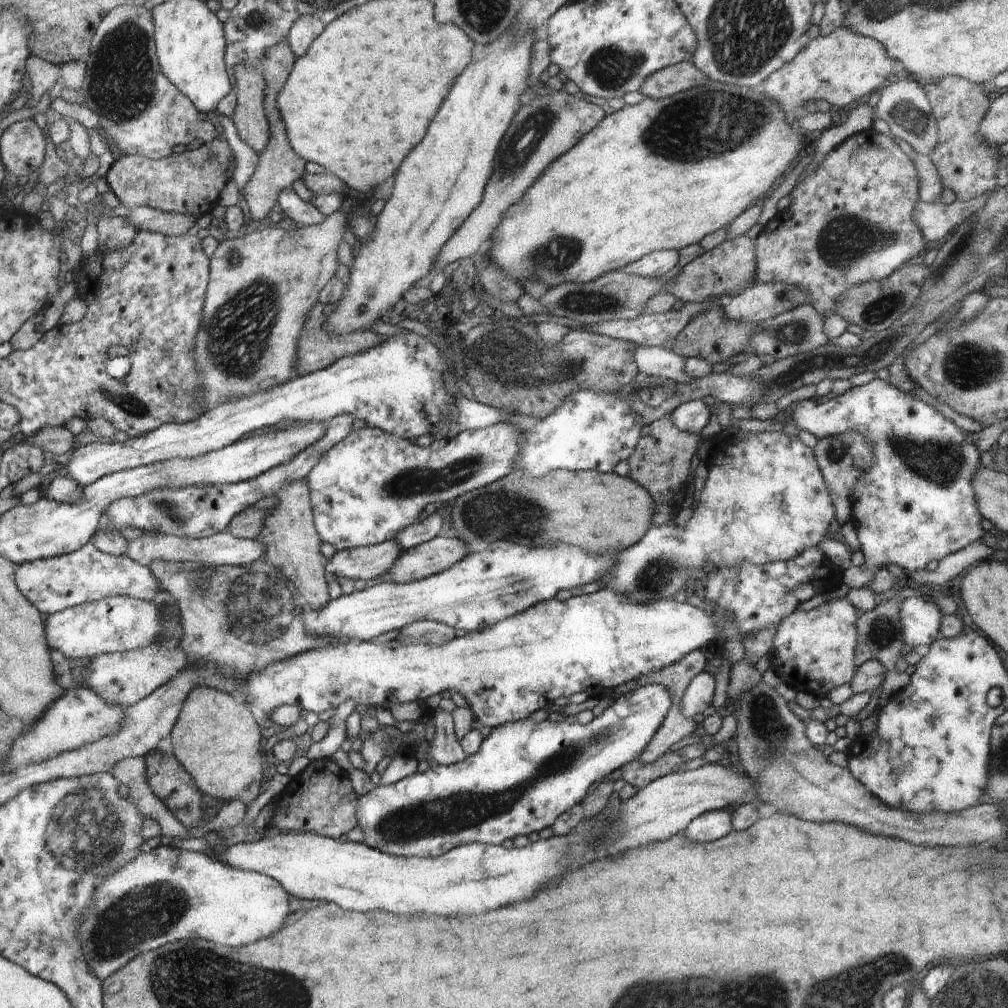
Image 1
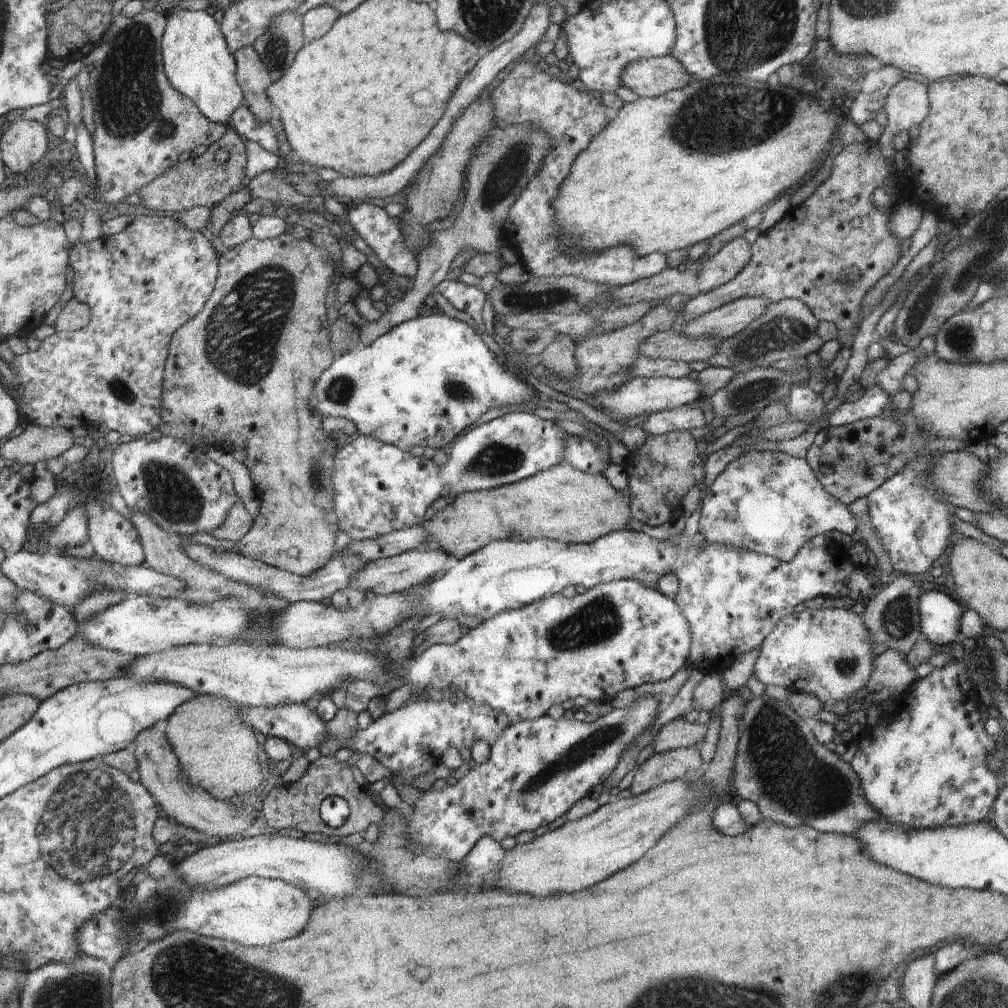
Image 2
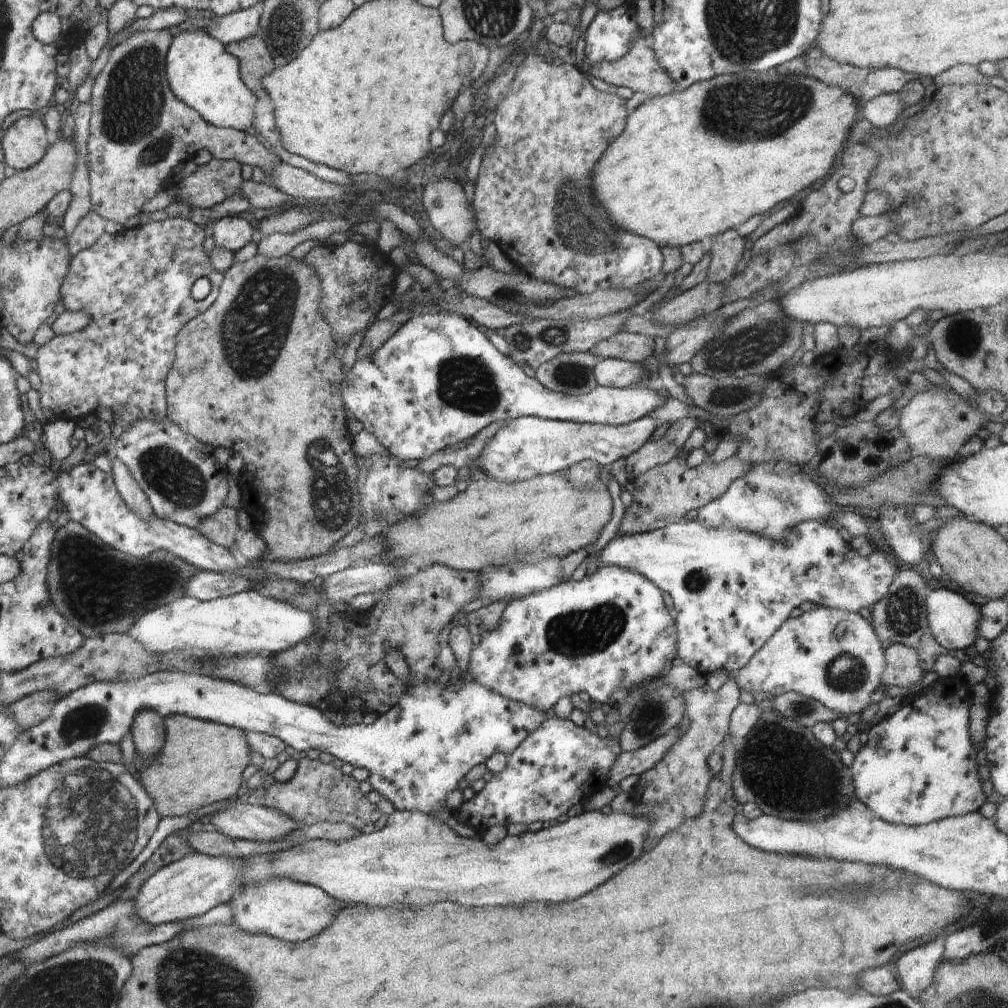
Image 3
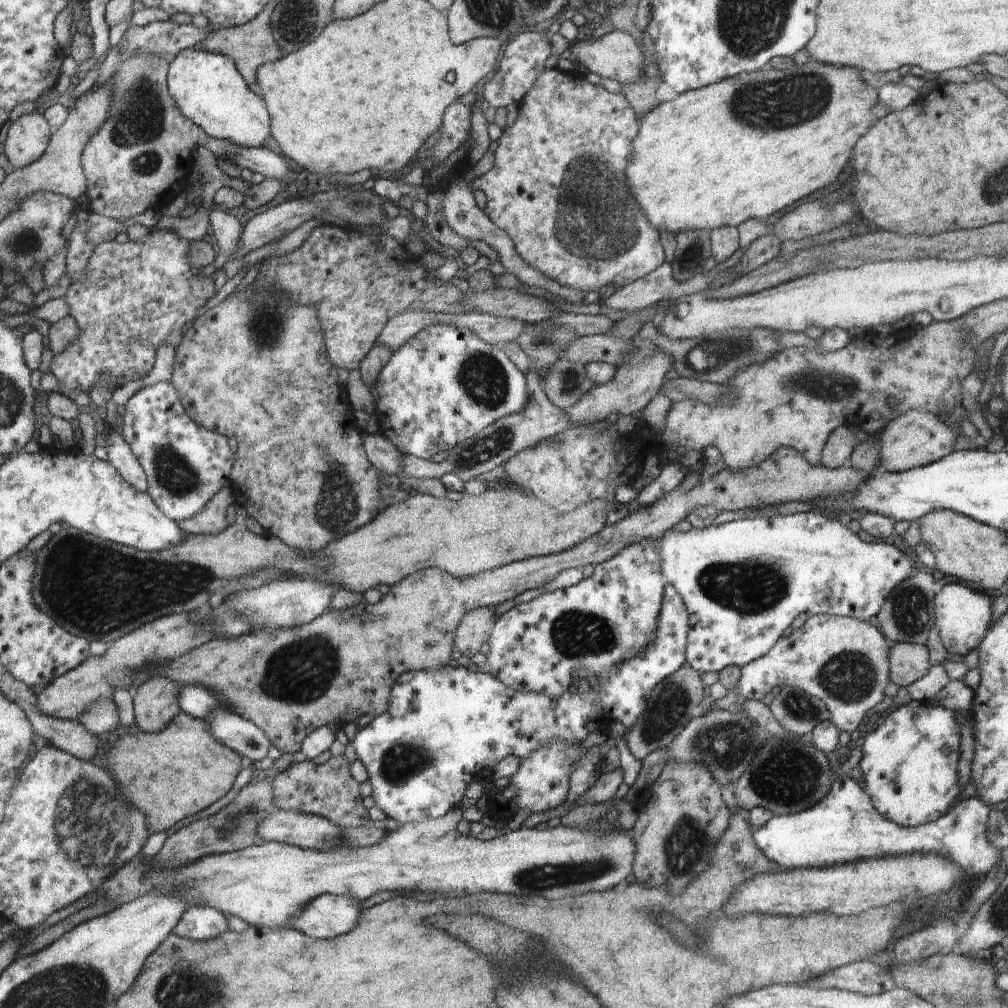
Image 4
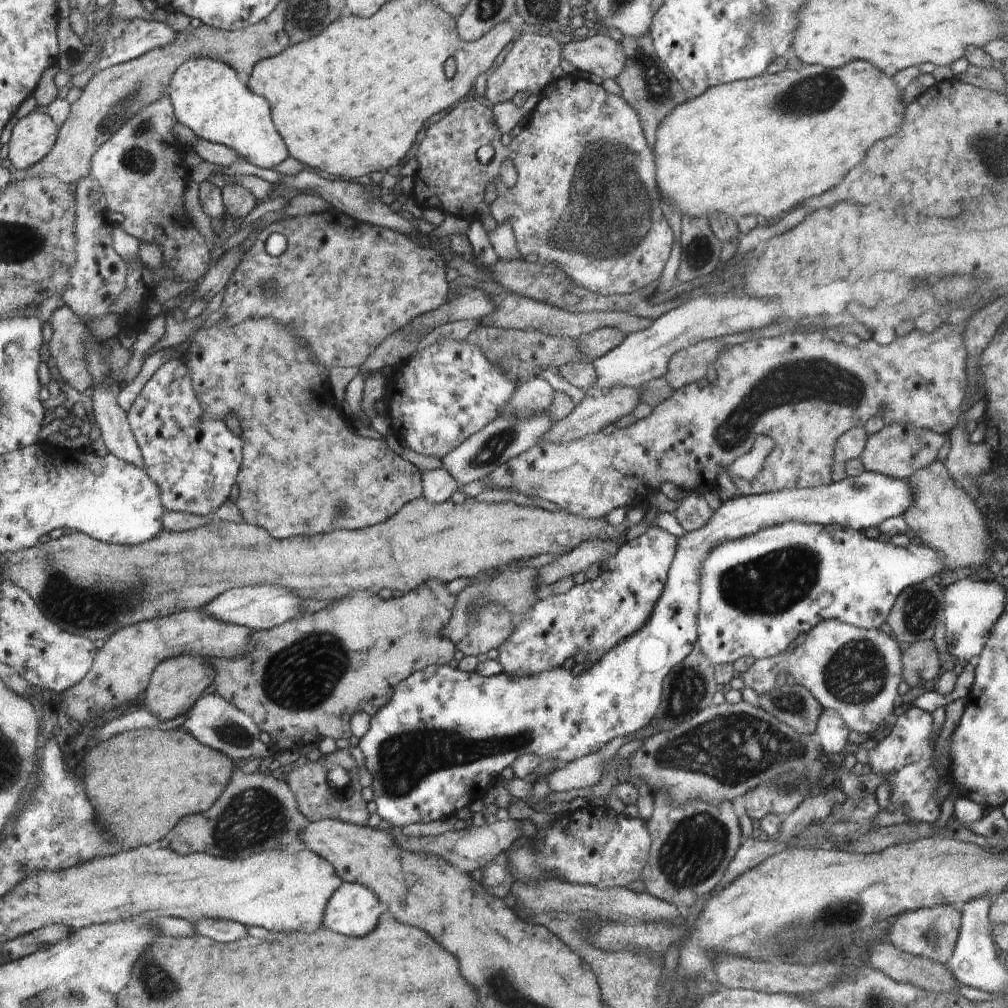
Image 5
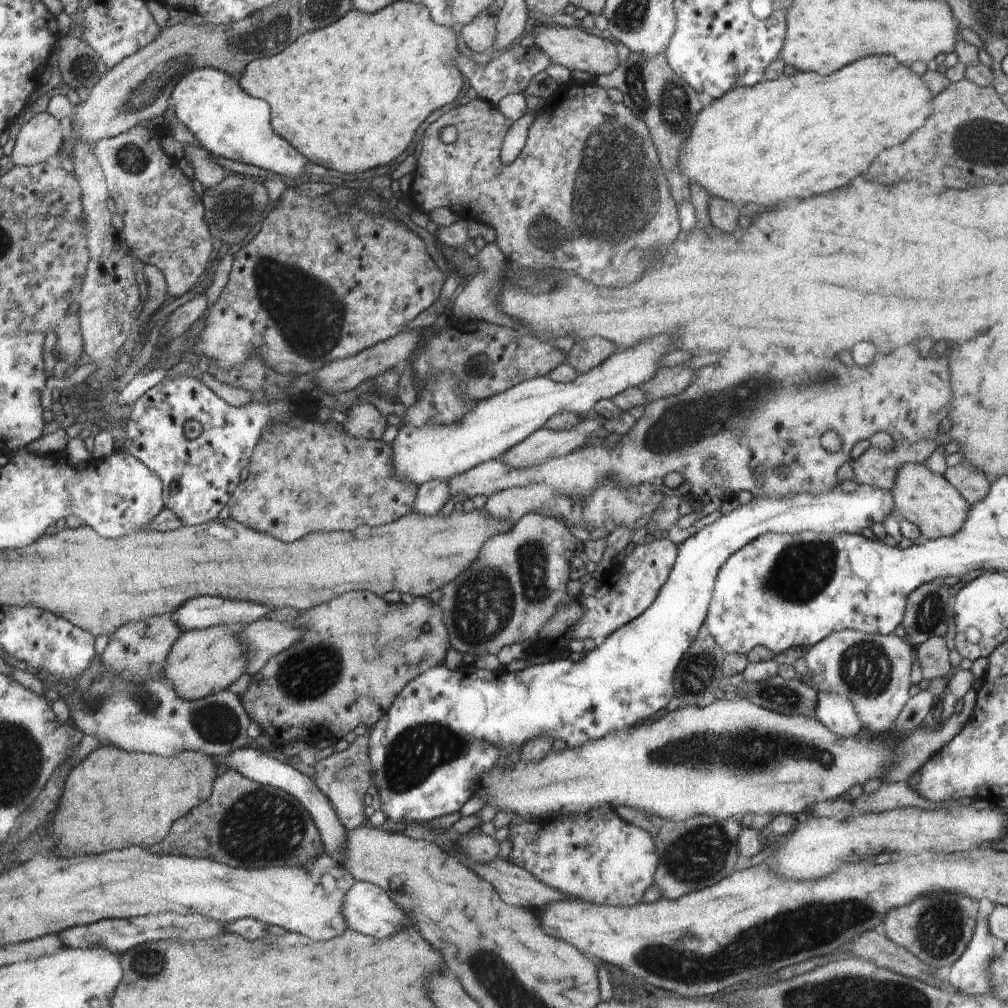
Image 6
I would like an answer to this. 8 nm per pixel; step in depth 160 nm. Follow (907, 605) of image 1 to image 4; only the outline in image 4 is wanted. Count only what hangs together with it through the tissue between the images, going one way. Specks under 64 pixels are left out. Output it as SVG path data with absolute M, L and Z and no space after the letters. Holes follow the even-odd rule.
M949 583L935 594L935 621L947 652L966 656L978 644L982 644L992 620L992 600L986 591L975 591L959 583Z

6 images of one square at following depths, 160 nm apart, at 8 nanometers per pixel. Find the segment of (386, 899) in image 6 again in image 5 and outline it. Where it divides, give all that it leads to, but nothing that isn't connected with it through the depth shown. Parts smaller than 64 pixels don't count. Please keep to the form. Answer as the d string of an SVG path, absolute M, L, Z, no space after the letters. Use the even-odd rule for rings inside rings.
M342 882L328 898L320 926L348 936L366 936L379 925L384 910L372 890L359 883Z

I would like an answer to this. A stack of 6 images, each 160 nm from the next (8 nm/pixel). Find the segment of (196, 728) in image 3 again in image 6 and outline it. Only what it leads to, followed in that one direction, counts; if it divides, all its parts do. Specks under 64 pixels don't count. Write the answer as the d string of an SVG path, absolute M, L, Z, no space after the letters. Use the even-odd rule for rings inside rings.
M112 745L100 746L71 771L67 779L68 790L56 810L50 831L55 839L54 854L92 856L132 844L144 849L158 844L171 832L176 816L186 816L210 798L214 778L218 776L217 767L216 758L200 751L162 758L154 754L128 753Z

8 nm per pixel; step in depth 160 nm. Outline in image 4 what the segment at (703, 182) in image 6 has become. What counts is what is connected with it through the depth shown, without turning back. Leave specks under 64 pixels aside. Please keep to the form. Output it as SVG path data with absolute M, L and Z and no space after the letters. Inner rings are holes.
M814 59L806 64L804 68L790 66L788 69L775 69L765 67L749 73L740 73L735 77L728 77L724 81L714 83L690 92L679 94L675 100L658 104L647 115L644 115L640 123L639 134L635 140L635 157L632 157L628 166L628 180L632 184L632 192L636 194L638 202L648 220L658 229L668 229L674 234L687 230L708 230L728 225L737 227L749 218L756 218L765 221L768 216L788 208L790 204L806 198L808 194L822 190L836 182L836 178L841 176L840 172L848 164L852 156L854 144L858 144L859 138L874 124L874 106L878 102L876 98L876 88L869 87L862 81L860 71L854 67L826 66Z

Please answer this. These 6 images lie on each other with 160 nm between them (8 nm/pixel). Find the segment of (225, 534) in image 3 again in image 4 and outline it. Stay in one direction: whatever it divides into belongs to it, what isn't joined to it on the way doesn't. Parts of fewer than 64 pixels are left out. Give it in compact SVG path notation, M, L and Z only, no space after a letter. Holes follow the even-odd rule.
M226 484L207 506L194 517L185 518L178 523L179 529L188 535L213 535L218 534L228 526L226 521L226 508L234 504L235 495L233 486Z

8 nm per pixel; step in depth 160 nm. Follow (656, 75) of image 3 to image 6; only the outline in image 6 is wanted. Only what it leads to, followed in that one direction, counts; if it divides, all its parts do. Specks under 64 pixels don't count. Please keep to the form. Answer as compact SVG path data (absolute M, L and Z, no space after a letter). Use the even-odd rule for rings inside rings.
M541 22L530 33L527 41L534 43L544 54L547 54L552 64L560 64L571 72L574 70L590 72L599 77L614 72L620 63L615 41L596 37L583 29L565 28L558 25L550 27Z

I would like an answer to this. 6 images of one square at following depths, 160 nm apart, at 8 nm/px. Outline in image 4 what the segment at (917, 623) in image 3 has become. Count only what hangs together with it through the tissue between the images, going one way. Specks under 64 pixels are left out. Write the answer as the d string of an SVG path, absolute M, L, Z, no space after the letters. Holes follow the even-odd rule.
M918 571L897 584L886 597L882 610L877 614L880 630L884 631L892 642L925 645L929 632L936 626L935 594L932 591L934 578L928 572Z

